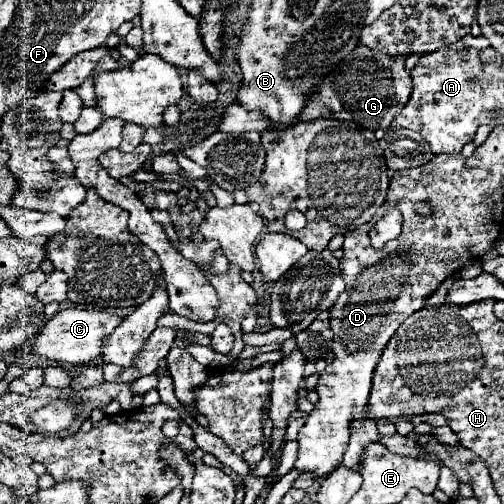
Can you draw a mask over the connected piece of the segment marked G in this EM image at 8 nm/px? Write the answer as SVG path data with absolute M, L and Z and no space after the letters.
M358 45L344 63L352 63L352 69L342 69L330 75L320 83L318 95L314 101L300 113L300 121L312 121L318 117L332 117L344 121L356 121L364 129L388 129L392 119L398 115L402 105L408 101L412 91L410 73L404 69L404 57L390 57L384 53L370 51L364 45Z

